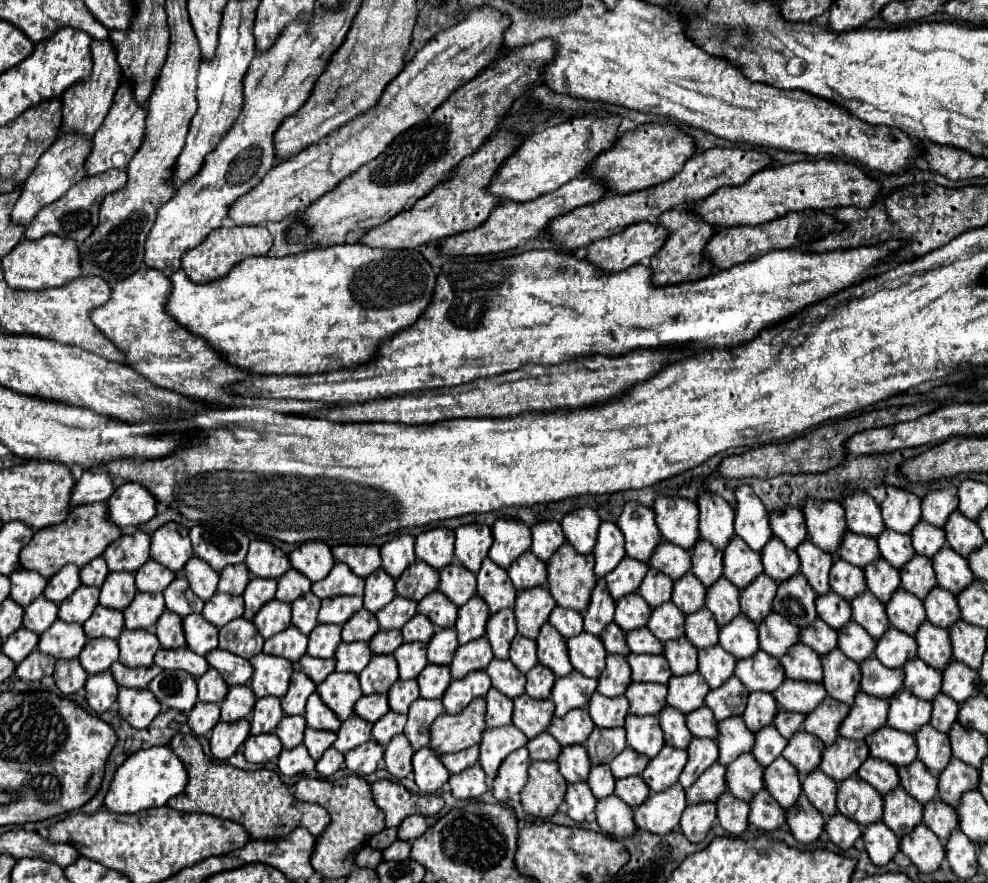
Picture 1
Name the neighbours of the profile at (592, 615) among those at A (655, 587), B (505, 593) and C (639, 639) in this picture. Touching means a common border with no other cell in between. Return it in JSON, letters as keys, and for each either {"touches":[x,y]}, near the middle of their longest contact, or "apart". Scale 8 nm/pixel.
{"A":"apart","B":"apart","C":"apart"}

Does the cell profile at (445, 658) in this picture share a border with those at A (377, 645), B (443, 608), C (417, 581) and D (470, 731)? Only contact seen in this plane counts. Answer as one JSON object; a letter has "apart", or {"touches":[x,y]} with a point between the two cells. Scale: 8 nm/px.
{"A":"apart","B":{"touches":[445,628]},"C":"apart","D":"apart"}

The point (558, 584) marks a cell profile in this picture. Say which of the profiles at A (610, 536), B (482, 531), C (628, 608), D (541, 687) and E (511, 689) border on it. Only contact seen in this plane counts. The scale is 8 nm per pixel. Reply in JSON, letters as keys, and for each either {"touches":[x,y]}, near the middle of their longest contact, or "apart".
{"A":{"touches":[594,566]},"B":"apart","C":"apart","D":"apart","E":"apart"}

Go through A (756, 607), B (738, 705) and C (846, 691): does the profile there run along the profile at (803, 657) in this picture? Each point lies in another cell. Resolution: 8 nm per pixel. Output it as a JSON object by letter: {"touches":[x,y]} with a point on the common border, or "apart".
{"A":"apart","B":"apart","C":{"touches":[822,669]}}

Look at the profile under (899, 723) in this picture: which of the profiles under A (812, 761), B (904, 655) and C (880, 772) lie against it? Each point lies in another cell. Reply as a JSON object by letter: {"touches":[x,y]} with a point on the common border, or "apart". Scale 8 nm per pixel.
{"A":"apart","B":"apart","C":"apart"}

